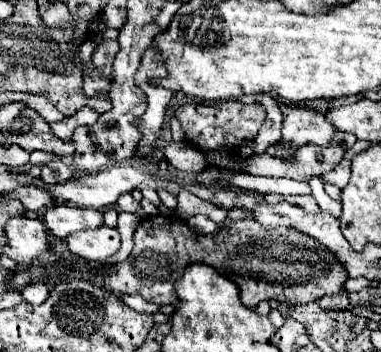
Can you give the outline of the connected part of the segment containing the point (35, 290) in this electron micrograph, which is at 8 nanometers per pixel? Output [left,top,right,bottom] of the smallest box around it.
[21,283,49,305]

